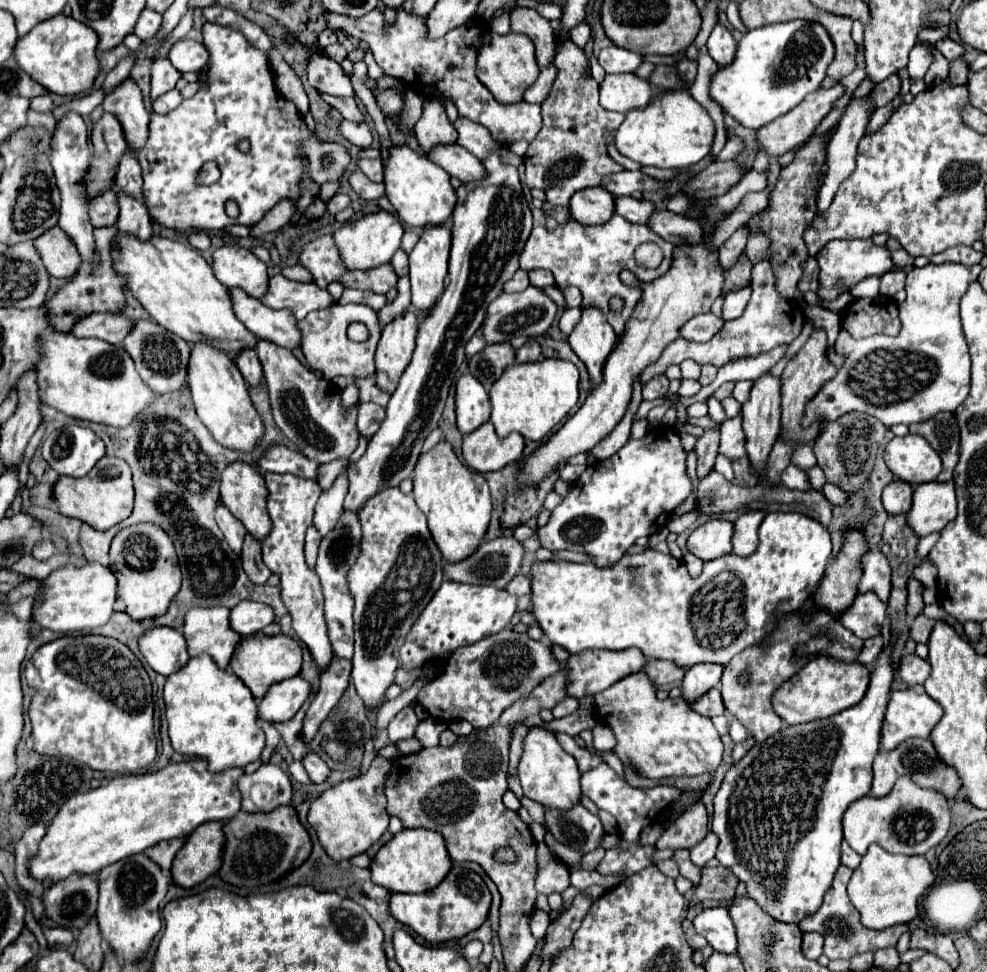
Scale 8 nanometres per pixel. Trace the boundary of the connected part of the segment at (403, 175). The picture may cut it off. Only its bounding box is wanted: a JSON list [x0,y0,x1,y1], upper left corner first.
[382,146,456,228]

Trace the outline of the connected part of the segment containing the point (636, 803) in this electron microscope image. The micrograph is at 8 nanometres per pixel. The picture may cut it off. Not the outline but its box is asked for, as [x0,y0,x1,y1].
[582,764,682,880]

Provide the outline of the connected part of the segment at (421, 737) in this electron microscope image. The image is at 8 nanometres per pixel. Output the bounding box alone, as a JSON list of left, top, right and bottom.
[414,718,444,746]

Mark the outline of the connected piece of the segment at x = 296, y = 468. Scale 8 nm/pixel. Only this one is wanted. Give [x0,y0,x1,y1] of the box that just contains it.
[258,444,318,478]

